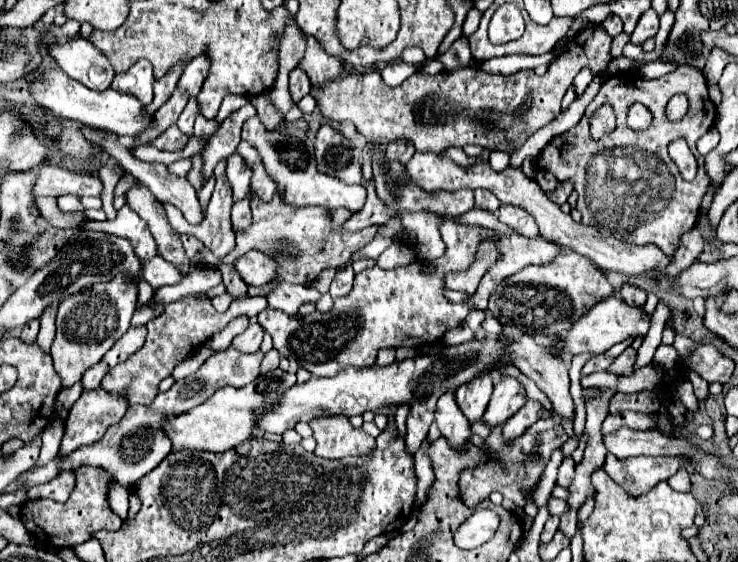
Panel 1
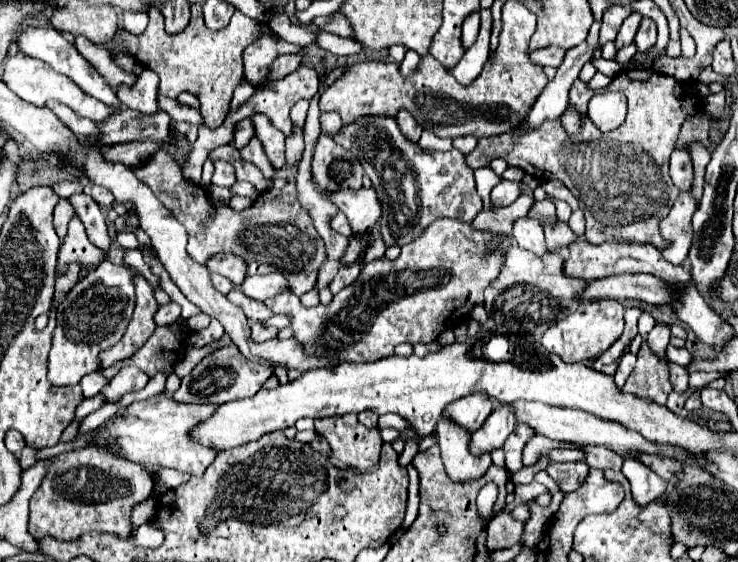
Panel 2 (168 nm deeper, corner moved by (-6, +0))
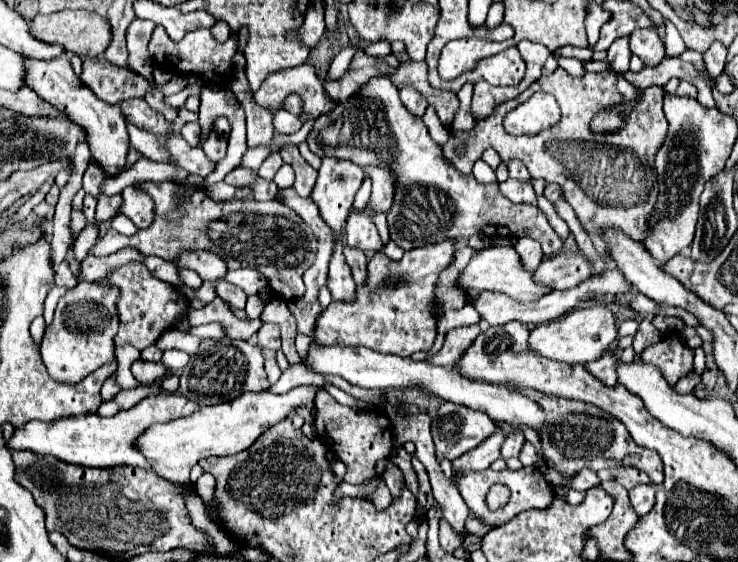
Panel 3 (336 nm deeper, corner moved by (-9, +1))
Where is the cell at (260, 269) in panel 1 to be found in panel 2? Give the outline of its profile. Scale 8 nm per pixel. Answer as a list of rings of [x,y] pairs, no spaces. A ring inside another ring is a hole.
[[[233,254],[213,256],[207,262],[207,268],[209,268],[209,272],[217,272],[217,274],[229,278],[235,286],[241,286],[245,276],[247,276],[247,264],[245,264],[245,260],[239,258],[239,256],[233,256]]]

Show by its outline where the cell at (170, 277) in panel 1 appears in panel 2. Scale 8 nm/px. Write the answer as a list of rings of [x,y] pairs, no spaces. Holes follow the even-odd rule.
[[[103,262],[95,272],[89,272],[83,280],[77,282],[77,286],[67,294],[63,304],[57,310],[57,328],[53,332],[53,346],[49,352],[49,374],[47,378],[55,386],[73,386],[79,384],[79,380],[85,374],[91,374],[99,370],[99,352],[115,346],[123,332],[127,330],[127,324],[131,322],[133,310],[135,310],[135,284],[133,280],[139,276],[139,272],[133,266],[127,264],[113,264]]]

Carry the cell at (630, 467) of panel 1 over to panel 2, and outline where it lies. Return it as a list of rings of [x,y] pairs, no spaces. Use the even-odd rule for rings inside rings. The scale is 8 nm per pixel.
[[[627,458],[623,462],[621,472],[631,482],[633,500],[639,502],[641,506],[647,506],[651,500],[663,496],[667,490],[667,482],[661,476],[657,476],[649,466],[635,458]]]

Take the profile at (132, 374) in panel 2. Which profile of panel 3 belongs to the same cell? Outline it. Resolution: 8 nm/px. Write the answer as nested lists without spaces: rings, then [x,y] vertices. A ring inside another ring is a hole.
[[[134,361],[132,363],[132,375],[138,383],[154,383],[160,377],[168,373],[168,367],[164,363],[148,363],[148,361]]]

